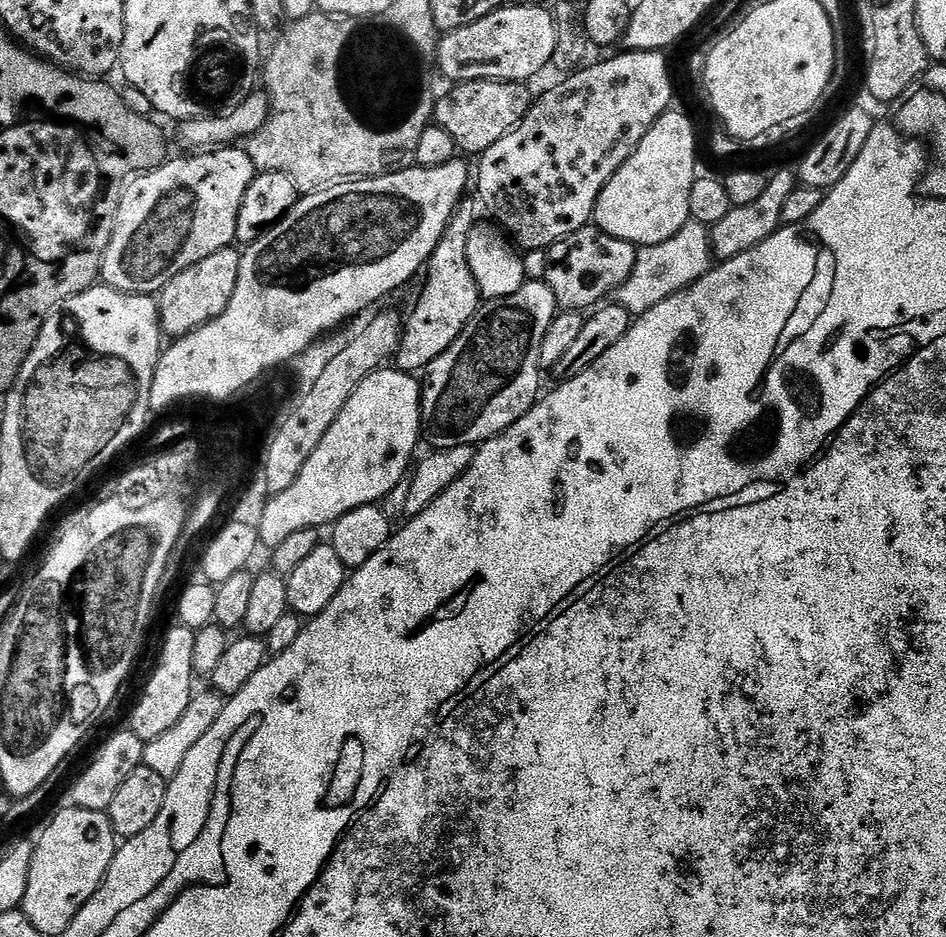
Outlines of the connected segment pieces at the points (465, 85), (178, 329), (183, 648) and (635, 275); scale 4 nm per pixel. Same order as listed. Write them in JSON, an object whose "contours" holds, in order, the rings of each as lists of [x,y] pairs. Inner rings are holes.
{"contours":[[[[465,80],[457,83],[434,104],[434,120],[440,128],[450,134],[461,153],[482,154],[498,142],[522,118],[530,107],[530,96],[523,83],[511,80]]],[[[239,247],[223,248],[218,250],[218,254],[210,254],[210,258],[202,258],[202,262],[194,262],[194,266],[170,278],[168,285],[158,293],[160,330],[165,337],[179,338],[190,334],[206,322],[218,318],[218,314],[230,306],[230,298],[234,298],[234,286],[238,286],[241,255]]],[[[175,627],[165,634],[164,645],[160,648],[160,661],[157,662],[152,677],[145,682],[140,701],[132,708],[130,731],[145,742],[158,738],[158,734],[166,734],[166,730],[170,730],[170,726],[174,726],[178,718],[182,718],[182,713],[186,710],[186,706],[190,706],[194,695],[192,666],[196,634],[191,628]]],[[[694,219],[666,242],[658,242],[649,248],[641,247],[636,254],[634,270],[630,278],[614,293],[615,303],[621,304],[629,314],[639,314],[658,306],[666,298],[678,294],[698,278],[702,278],[713,267],[712,243],[708,241],[708,228]]]]}

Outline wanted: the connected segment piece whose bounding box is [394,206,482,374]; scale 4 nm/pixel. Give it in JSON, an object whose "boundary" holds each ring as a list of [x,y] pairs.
{"boundary":[[[467,206],[457,208],[441,234],[438,246],[434,246],[434,254],[426,265],[428,277],[424,280],[424,289],[408,320],[406,316],[403,321],[400,342],[396,345],[394,364],[401,372],[423,373],[438,354],[450,350],[454,338],[462,334],[466,322],[474,318],[481,306],[482,288],[474,282],[474,274],[470,274],[470,262],[466,258],[466,238],[470,238],[473,223],[474,217]]]}

